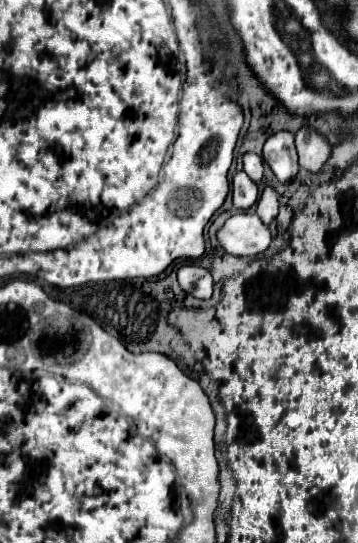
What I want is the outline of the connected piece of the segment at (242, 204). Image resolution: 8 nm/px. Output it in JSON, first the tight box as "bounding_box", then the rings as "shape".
{"bounding_box":[233,172,259,210],"shape":[[[237,172],[233,176],[233,206],[239,210],[247,210],[249,206],[255,204],[257,196],[259,196],[257,184],[245,172]]]}

